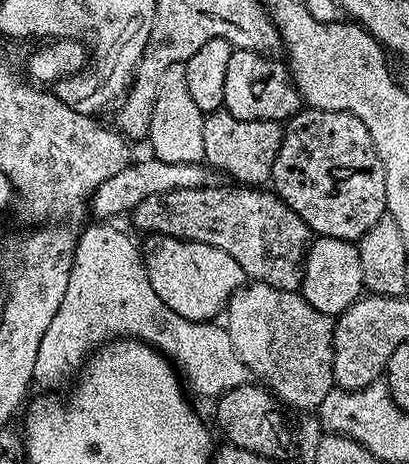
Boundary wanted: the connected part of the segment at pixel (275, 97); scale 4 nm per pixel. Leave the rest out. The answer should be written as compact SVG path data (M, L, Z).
M233 49L230 64L226 66L225 96L222 106L234 119L262 119L263 121L287 122L288 118L299 113L302 108L300 92L292 82L291 72L283 60L263 57L254 51Z

